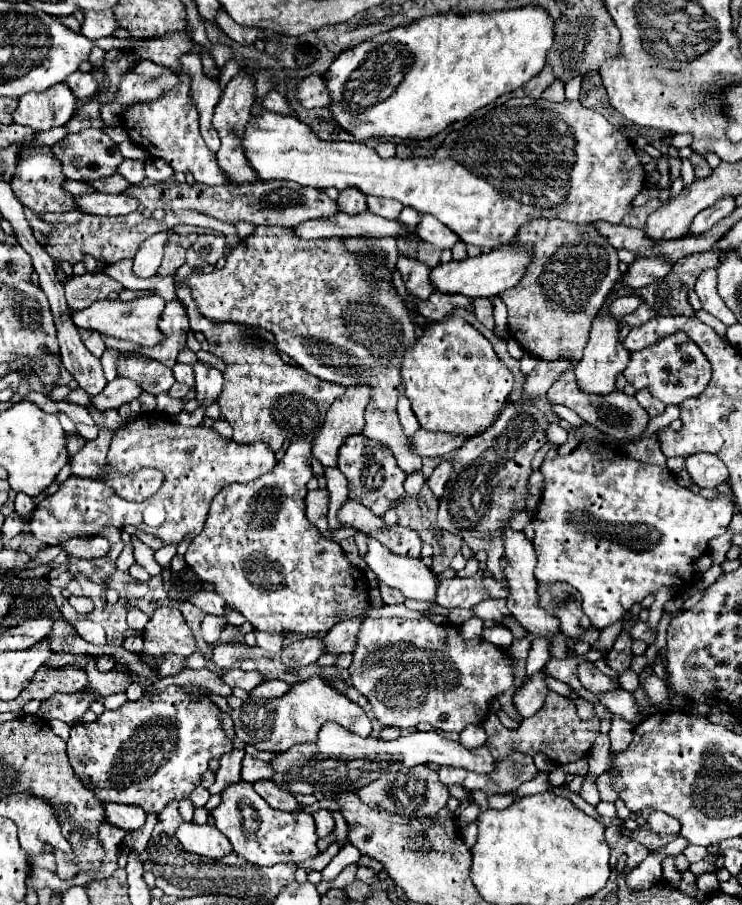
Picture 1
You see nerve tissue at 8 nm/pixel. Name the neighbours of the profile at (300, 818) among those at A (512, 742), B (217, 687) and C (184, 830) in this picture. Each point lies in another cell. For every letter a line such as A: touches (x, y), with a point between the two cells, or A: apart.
A: apart
B: apart
C: touches (226, 837)

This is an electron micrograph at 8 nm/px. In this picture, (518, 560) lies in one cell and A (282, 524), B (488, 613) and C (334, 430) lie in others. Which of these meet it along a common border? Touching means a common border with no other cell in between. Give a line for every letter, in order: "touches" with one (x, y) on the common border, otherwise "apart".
A: apart
B: touches (508, 607)
C: apart

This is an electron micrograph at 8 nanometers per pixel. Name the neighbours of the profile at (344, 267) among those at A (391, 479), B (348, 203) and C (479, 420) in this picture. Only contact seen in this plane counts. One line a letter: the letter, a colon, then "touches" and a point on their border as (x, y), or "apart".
A: touches (389, 450)
B: apart
C: touches (402, 362)

